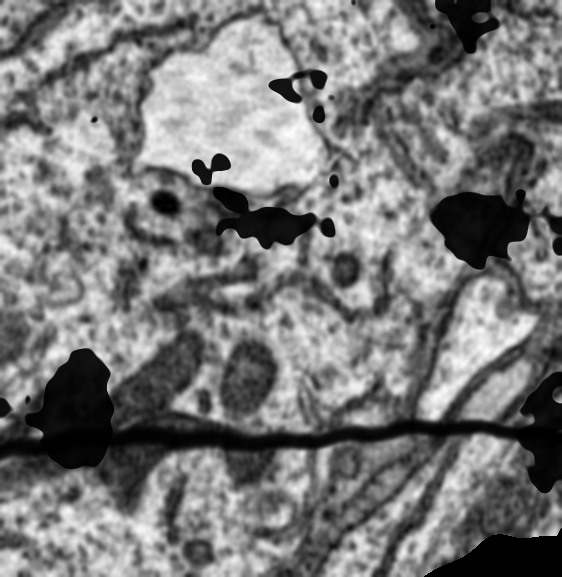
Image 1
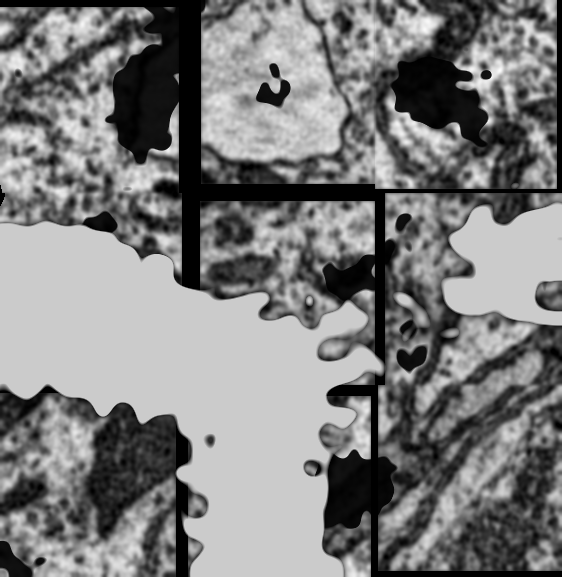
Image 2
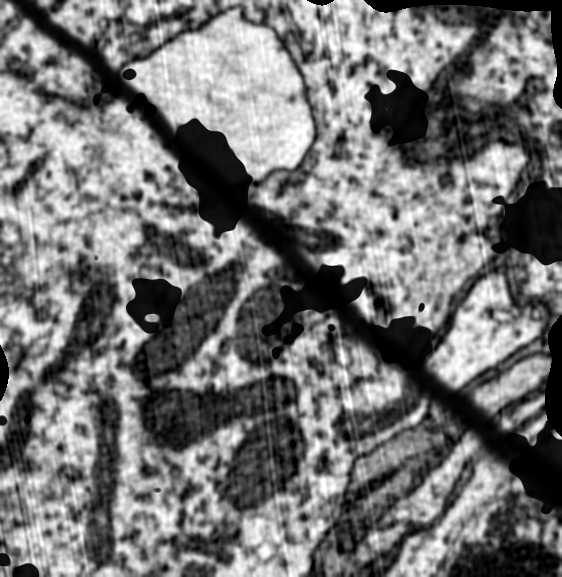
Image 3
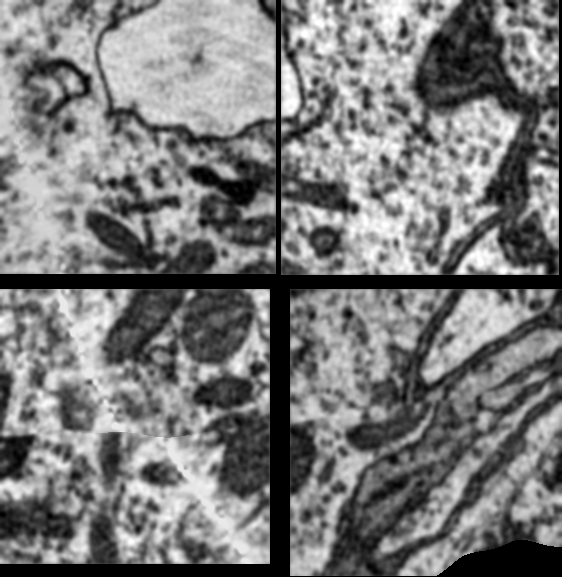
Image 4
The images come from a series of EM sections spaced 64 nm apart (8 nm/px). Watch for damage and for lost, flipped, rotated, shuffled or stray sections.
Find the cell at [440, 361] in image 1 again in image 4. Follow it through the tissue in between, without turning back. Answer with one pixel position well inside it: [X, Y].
[483, 315]

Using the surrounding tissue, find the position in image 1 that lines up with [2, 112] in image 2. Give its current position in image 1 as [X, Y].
[1, 119]

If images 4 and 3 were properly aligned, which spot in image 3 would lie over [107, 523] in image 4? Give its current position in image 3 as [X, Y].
[106, 520]

